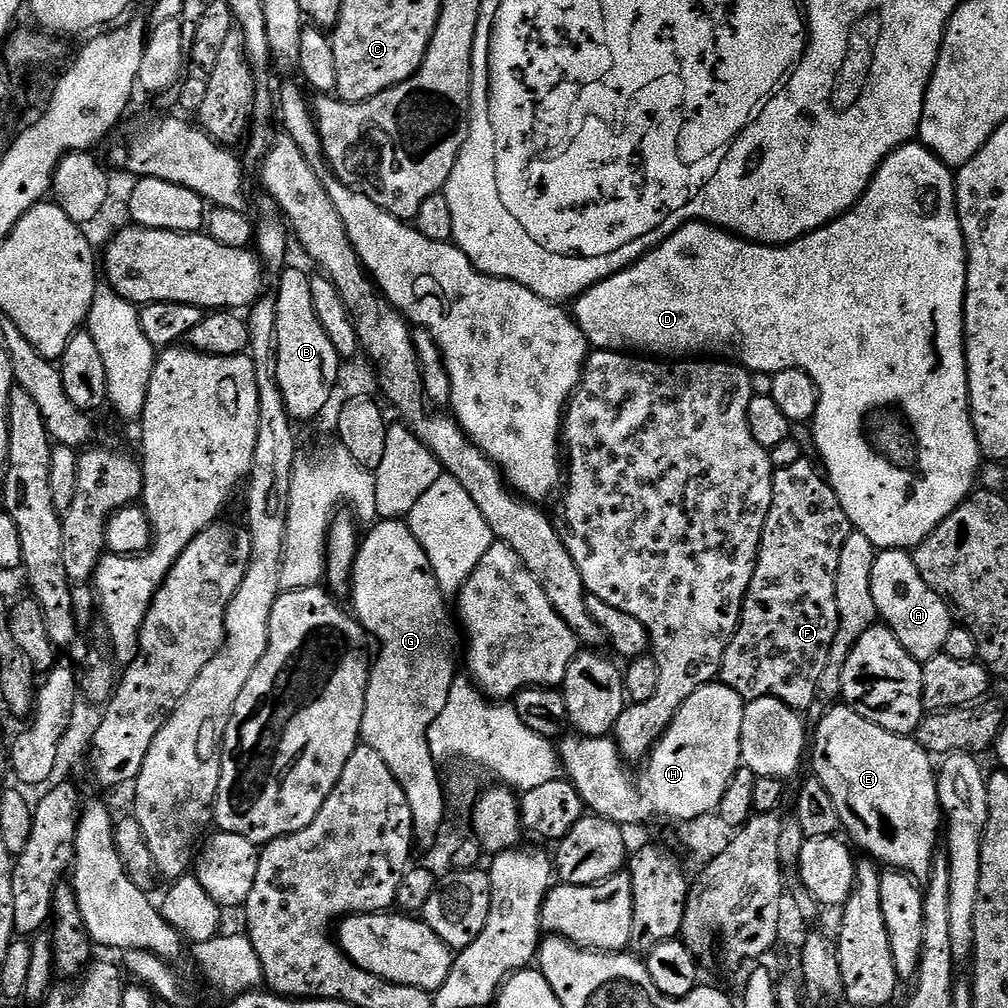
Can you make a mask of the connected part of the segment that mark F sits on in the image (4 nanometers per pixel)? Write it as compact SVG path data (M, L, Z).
M802 458L798 462L794 462L794 466L786 466L785 468L778 468L773 471L772 501L770 502L770 510L766 514L766 522L762 530L760 549L758 550L758 558L756 559L756 569L752 575L748 592L744 595L744 605L740 611L740 625L736 628L736 632L732 636L732 641L728 643L728 649L724 651L724 658L720 662L720 674L718 677L719 683L730 686L730 690L738 693L745 702L772 696L774 699L782 701L786 706L797 710L811 709L812 705L817 703L818 700L820 679L828 665L830 646L836 637L838 618L840 617L838 614L838 602L836 601L838 558L842 555L842 542L846 542L850 531L850 525L846 518L846 510L842 510L842 506L834 494L832 485L822 475L821 469L815 463L812 465L808 460L811 459Z

